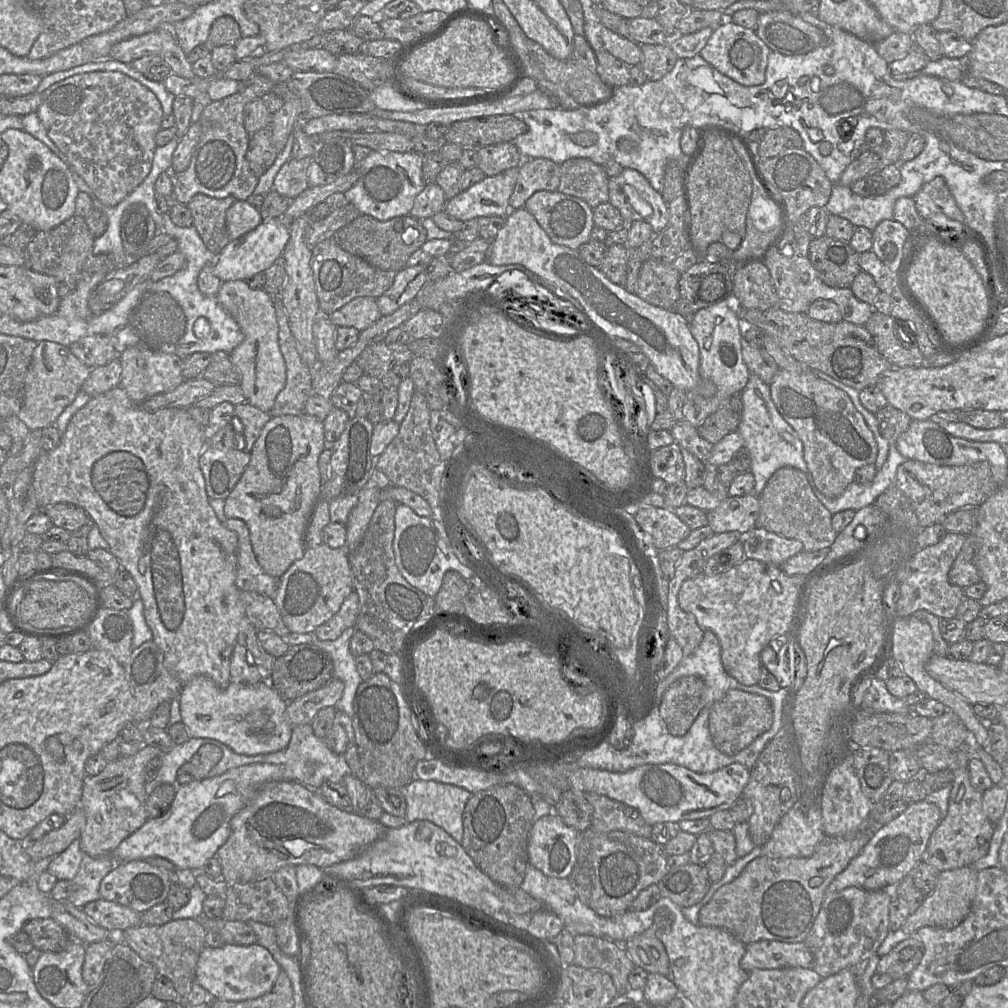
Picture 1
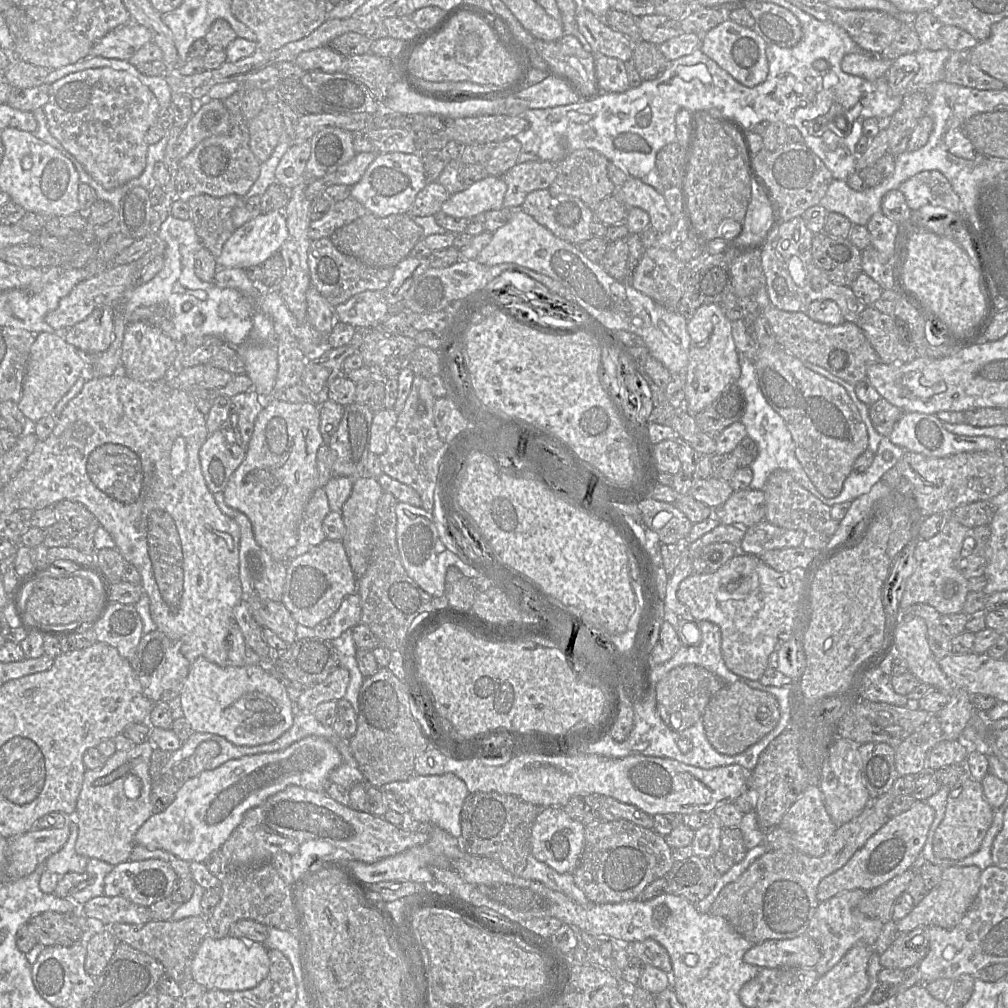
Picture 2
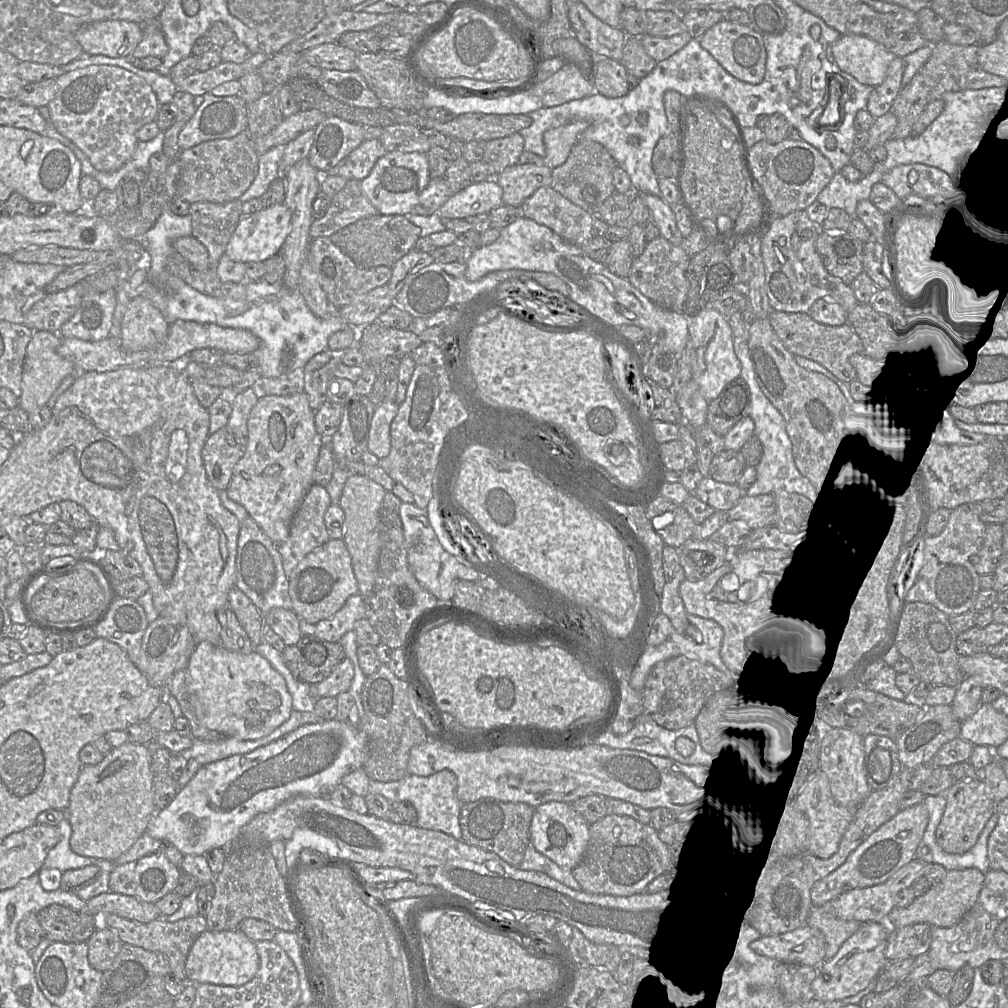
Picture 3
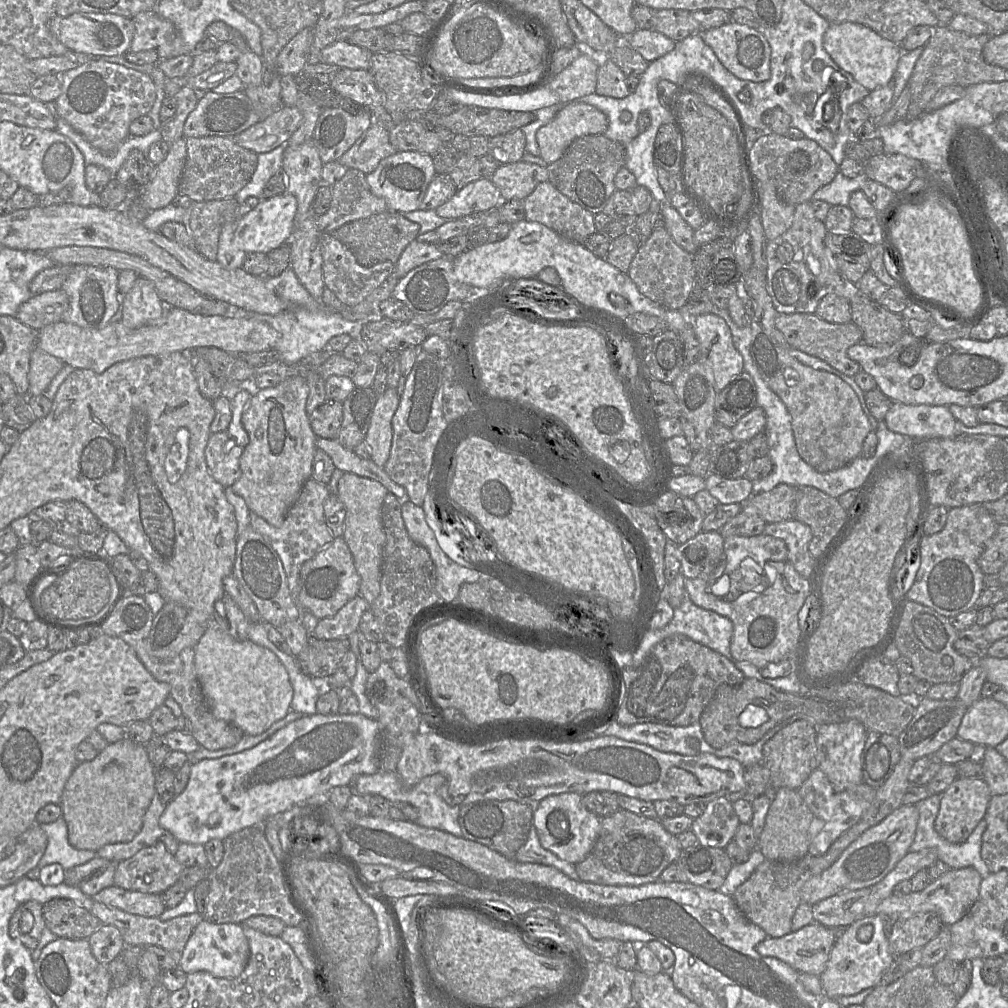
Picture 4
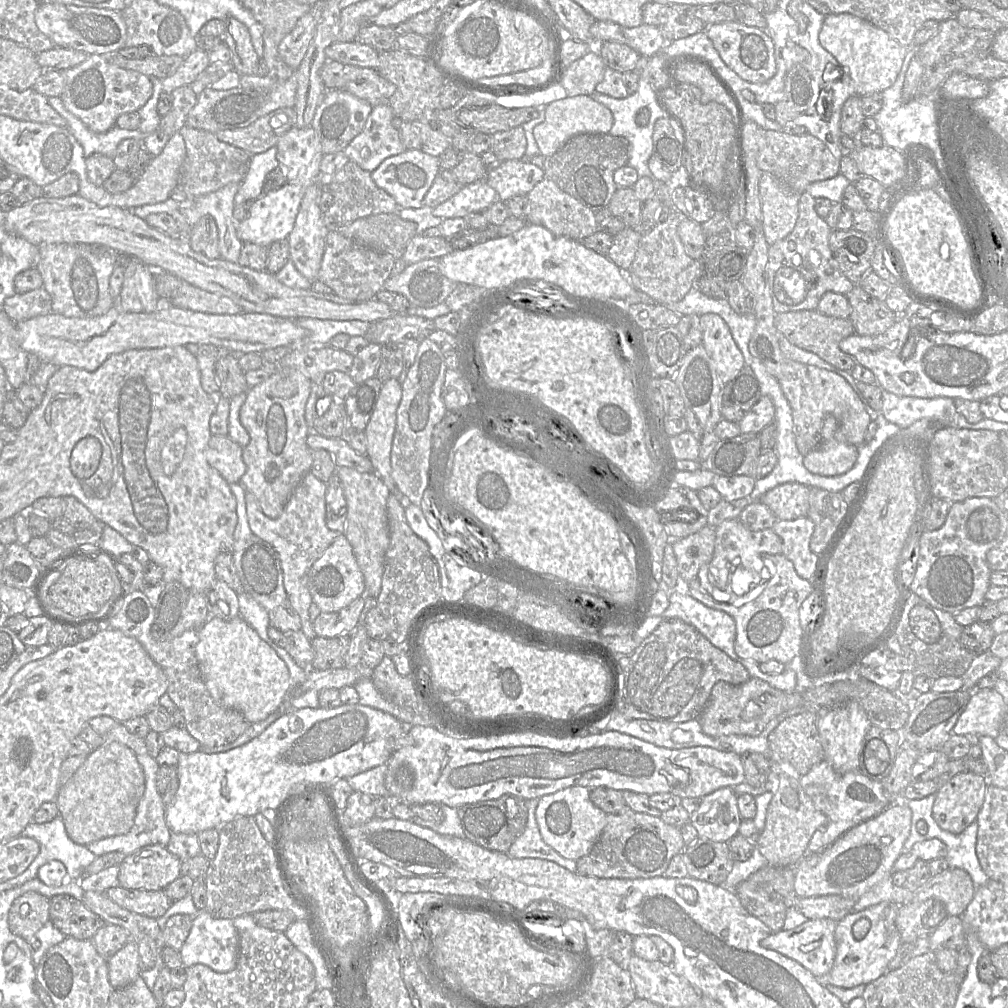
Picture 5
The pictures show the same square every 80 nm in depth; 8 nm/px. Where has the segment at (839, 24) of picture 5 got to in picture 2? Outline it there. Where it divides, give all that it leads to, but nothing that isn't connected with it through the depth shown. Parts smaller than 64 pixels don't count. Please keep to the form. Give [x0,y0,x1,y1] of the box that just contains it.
[841,51,891,81]

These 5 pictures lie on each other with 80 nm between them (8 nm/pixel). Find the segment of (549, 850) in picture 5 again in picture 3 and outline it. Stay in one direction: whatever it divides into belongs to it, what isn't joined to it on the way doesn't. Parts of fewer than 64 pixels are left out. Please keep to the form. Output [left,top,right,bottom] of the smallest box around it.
[518,841,582,890]

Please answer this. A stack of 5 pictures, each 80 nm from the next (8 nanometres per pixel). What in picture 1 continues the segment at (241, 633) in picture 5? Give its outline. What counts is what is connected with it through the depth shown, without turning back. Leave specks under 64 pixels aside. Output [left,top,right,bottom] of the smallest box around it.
[179,675,293,756]

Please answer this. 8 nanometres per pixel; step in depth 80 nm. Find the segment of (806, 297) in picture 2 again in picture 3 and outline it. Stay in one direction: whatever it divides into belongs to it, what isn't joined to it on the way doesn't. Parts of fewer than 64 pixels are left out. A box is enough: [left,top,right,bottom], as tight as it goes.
[761,210,858,314]

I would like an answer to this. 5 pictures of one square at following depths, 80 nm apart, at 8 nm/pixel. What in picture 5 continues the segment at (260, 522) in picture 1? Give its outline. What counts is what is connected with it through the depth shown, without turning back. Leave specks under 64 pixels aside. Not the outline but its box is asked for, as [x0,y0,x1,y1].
[240,368,312,519]

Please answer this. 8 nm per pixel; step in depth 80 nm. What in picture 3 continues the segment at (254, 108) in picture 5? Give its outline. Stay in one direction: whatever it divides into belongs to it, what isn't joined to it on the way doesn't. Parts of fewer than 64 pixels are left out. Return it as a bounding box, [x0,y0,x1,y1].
[178,95,247,151]

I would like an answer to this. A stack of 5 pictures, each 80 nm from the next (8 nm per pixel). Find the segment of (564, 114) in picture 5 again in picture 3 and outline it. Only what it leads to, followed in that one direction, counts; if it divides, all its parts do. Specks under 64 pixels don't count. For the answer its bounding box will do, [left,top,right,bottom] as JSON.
[543,121,588,169]

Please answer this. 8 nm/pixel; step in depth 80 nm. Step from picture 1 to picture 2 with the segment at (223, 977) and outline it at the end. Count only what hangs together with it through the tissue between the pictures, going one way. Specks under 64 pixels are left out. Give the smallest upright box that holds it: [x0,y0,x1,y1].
[191,935,270,991]

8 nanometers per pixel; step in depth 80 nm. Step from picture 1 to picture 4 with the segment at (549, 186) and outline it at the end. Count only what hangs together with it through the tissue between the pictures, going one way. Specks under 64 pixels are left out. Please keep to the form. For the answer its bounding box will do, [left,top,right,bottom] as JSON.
[490,160,548,201]

